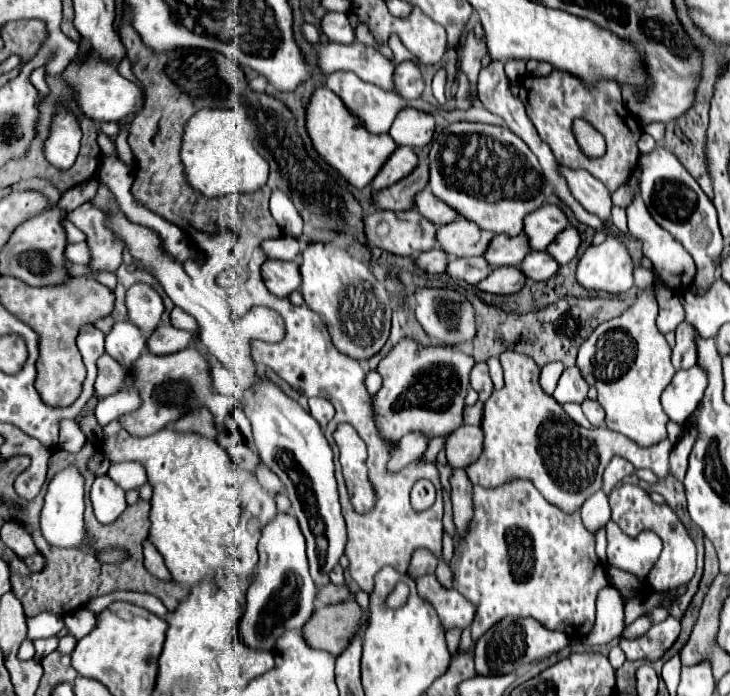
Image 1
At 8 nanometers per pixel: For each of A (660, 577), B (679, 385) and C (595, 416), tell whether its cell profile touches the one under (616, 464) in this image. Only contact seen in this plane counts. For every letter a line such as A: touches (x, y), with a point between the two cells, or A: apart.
A: touches (614, 486)
B: apart
C: apart

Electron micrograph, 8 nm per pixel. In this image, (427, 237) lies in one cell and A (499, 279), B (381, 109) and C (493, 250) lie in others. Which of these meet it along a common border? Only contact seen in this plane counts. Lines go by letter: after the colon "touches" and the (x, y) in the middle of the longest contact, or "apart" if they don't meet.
A: apart
B: apart
C: apart

